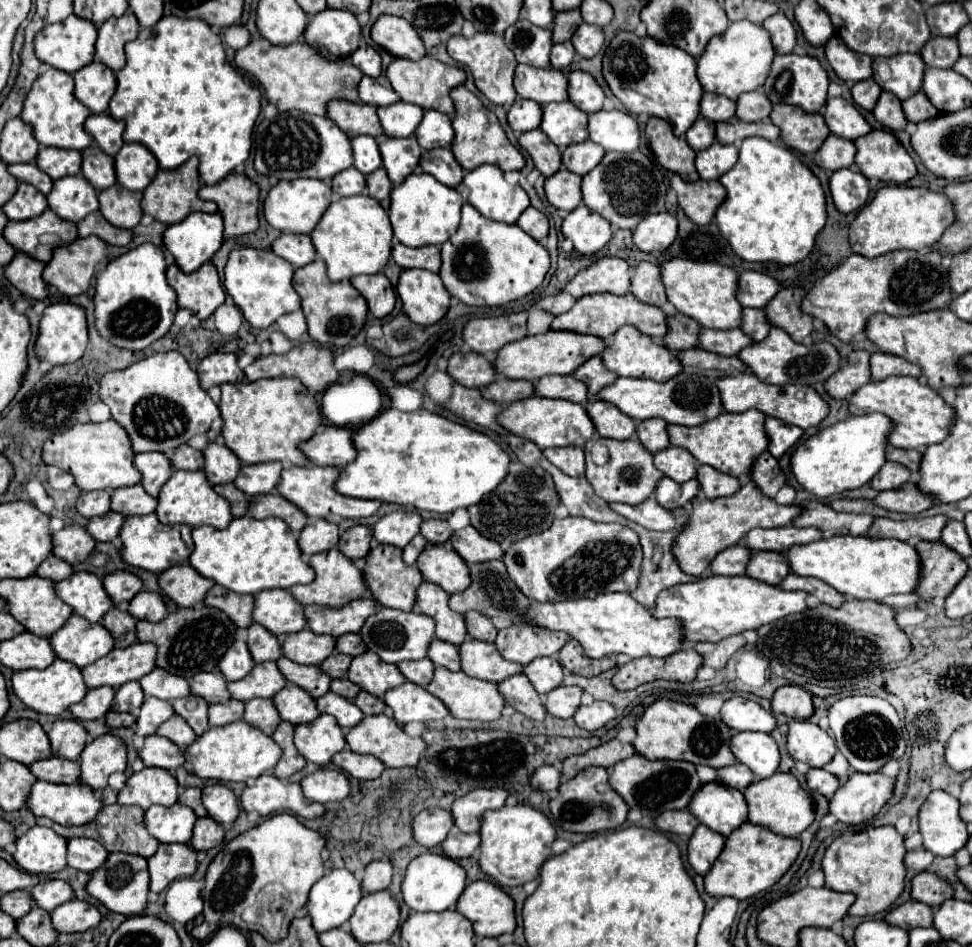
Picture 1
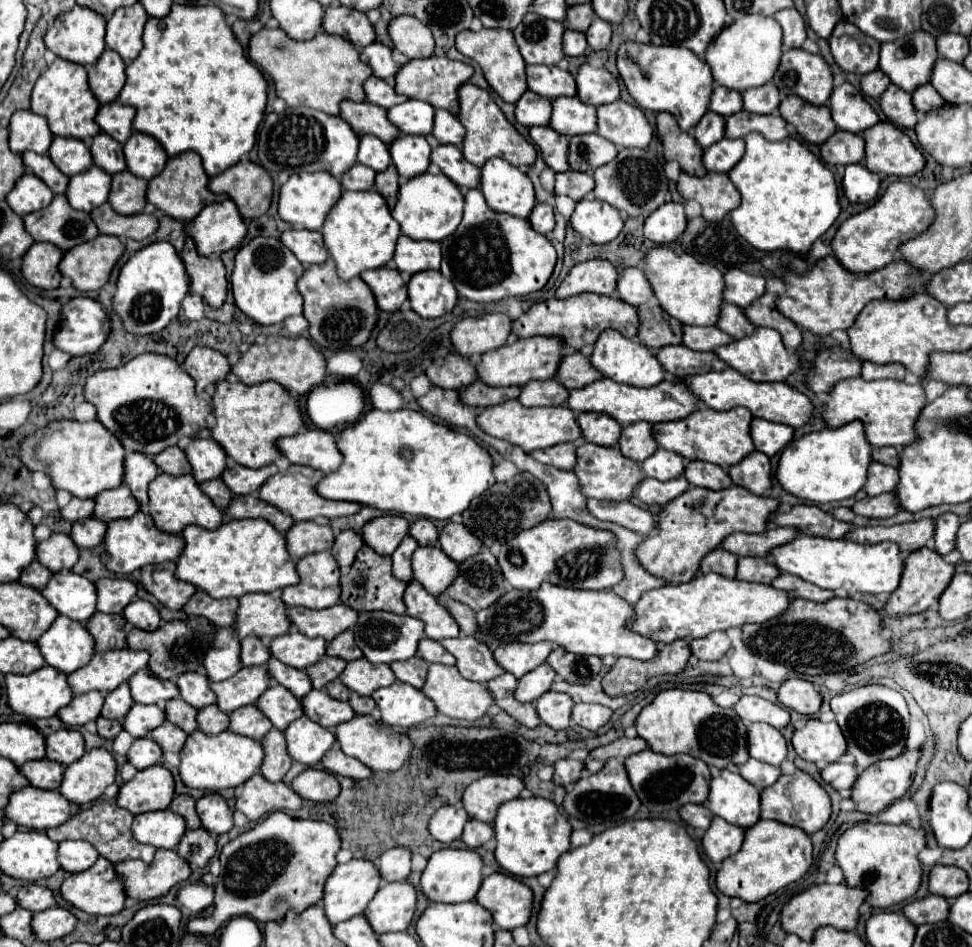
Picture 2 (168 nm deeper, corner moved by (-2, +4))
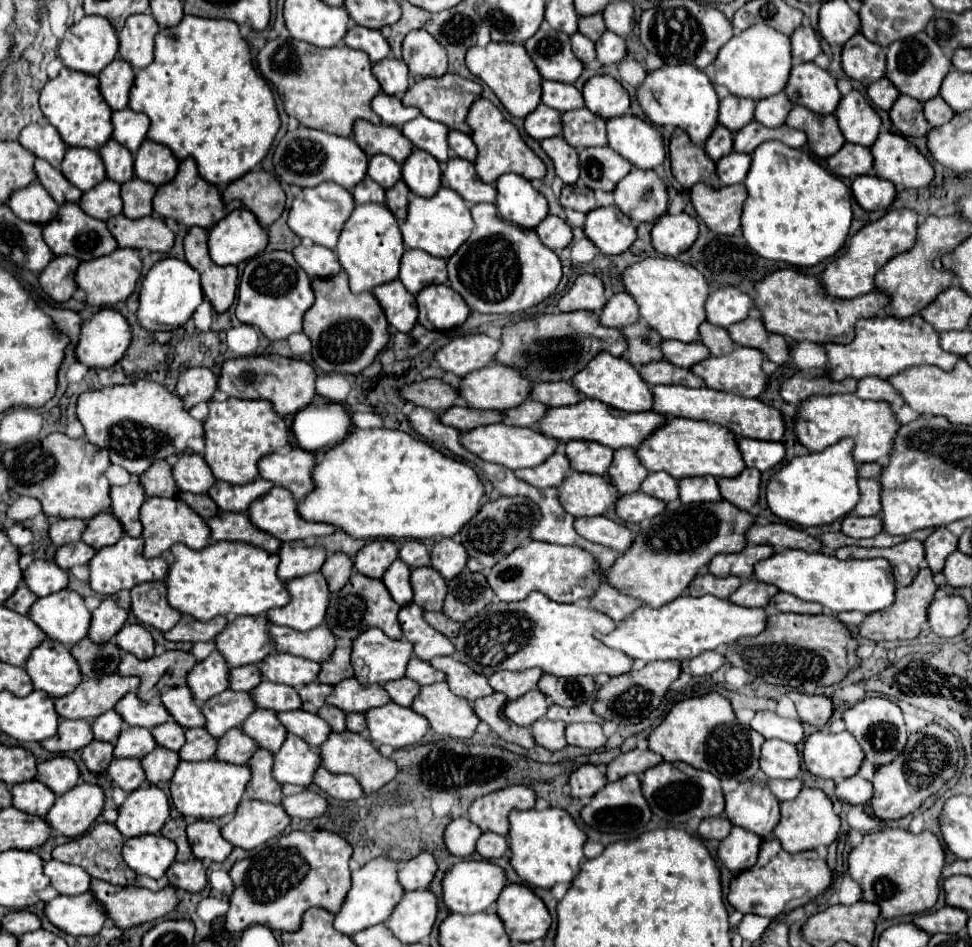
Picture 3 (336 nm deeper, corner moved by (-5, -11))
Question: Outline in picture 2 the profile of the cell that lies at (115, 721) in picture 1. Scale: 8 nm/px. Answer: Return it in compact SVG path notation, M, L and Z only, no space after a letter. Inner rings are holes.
M98 717L98 735L108 737L108 739L114 739L120 731L122 731L122 723L120 721Z

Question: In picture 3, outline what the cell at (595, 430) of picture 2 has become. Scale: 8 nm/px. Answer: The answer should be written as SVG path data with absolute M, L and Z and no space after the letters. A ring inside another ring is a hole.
M573 440L573 444L565 446L565 456L569 458L569 464L575 472L603 476L613 460L613 450L593 442Z

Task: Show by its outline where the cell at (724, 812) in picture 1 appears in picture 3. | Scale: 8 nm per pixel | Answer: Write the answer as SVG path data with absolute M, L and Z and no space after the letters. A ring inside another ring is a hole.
M741 782L737 790L725 794L725 814L733 826L749 828L759 836L769 838L779 822L779 800L769 790L767 782Z

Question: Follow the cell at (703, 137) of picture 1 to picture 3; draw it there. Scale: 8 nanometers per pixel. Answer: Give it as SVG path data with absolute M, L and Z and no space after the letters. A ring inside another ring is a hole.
M717 126L709 136L709 140L705 142L705 150L715 162L721 160L733 150L733 132L727 130L725 126Z

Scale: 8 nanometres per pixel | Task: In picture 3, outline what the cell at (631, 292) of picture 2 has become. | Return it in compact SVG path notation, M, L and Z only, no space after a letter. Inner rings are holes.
M617 292L613 298L607 300L601 316L601 326L607 328L625 328L633 322L637 322L637 304L627 292Z

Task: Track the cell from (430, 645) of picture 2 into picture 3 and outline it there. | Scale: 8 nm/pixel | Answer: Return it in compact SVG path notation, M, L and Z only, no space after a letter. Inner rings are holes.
M413 656L409 660L405 676L411 678L411 680L415 680L419 686L429 686L429 684L435 684L435 682L443 682L445 680L445 674L443 672L435 672L429 662L417 660L417 656Z

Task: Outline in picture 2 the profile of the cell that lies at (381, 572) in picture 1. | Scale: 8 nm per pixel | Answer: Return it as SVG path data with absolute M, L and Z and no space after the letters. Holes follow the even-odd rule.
M364 545L358 551L356 561L352 567L342 573L342 603L350 605L356 611L378 611L386 609L392 613L406 613L404 605L404 591L408 583L400 581L392 573L392 559L388 555L378 555L372 547Z

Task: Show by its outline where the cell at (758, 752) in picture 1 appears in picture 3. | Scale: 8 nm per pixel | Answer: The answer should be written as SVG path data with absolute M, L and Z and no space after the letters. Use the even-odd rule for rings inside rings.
M765 740L761 748L761 770L767 778L795 778L801 770L797 748L785 740Z

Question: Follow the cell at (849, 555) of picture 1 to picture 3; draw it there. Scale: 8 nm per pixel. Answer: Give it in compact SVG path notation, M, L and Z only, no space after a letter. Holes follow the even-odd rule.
M775 550L773 556L755 564L753 576L759 582L773 584L781 592L789 592L801 600L819 602L821 606L841 612L859 610L865 614L889 608L893 604L895 584L889 562L885 558L873 560L837 560L835 556L821 556L819 552L801 550Z

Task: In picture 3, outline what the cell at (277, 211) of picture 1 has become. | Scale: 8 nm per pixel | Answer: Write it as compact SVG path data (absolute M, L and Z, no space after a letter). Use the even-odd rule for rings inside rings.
M325 182L325 184L319 184L315 188L303 188L301 194L295 196L293 206L289 210L287 224L299 238L309 238L315 244L335 248L337 238L343 230L343 224L351 216L353 208L355 208L355 200L353 200L349 190L341 188L339 184Z

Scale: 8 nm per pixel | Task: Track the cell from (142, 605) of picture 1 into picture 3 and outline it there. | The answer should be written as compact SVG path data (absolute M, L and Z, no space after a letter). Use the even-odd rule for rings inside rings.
M129 624L129 626L123 626L117 636L115 636L115 642L121 650L137 656L139 660L147 660L153 656L153 638L151 634L141 626L141 624Z

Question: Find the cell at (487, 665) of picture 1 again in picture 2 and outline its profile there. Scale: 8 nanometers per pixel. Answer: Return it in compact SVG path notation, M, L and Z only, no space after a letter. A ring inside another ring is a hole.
M456 637L440 641L446 651L456 657L456 667L462 677L478 683L488 683L490 679L504 673L496 663L490 647L476 637Z

